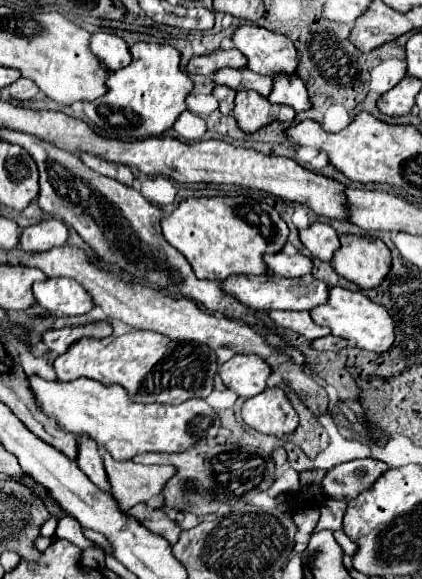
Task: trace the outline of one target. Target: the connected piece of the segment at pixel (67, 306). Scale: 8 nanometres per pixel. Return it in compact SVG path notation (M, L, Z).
M48 278L44 282L36 282L34 296L50 314L84 316L94 308L94 300L74 278Z

